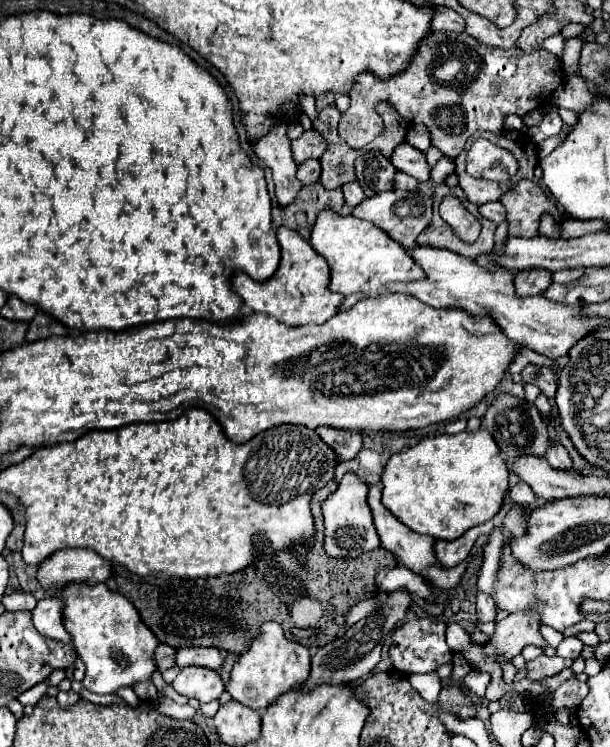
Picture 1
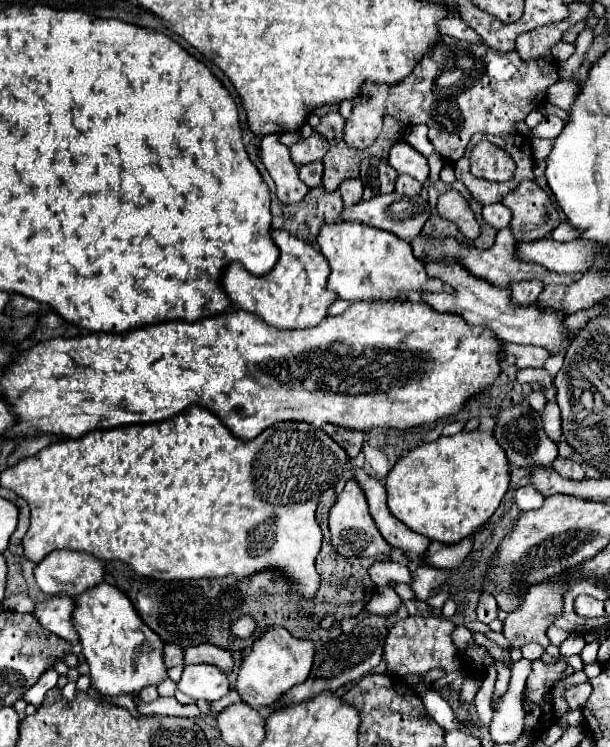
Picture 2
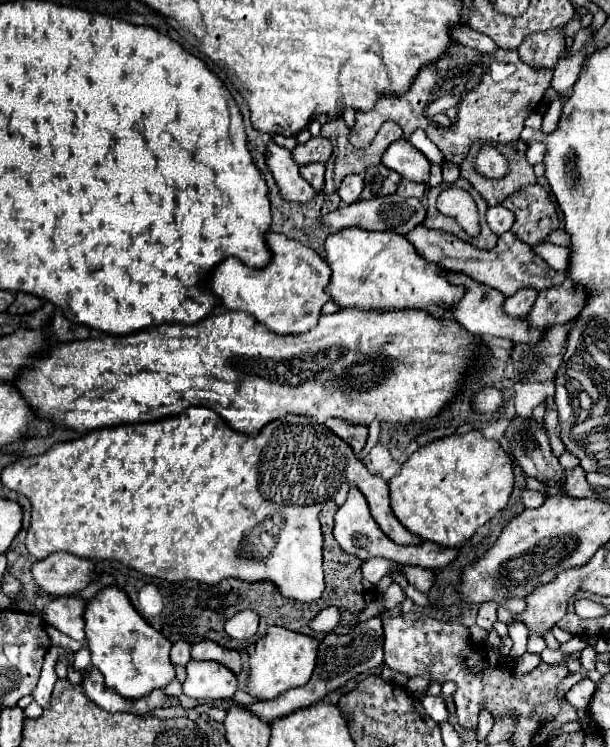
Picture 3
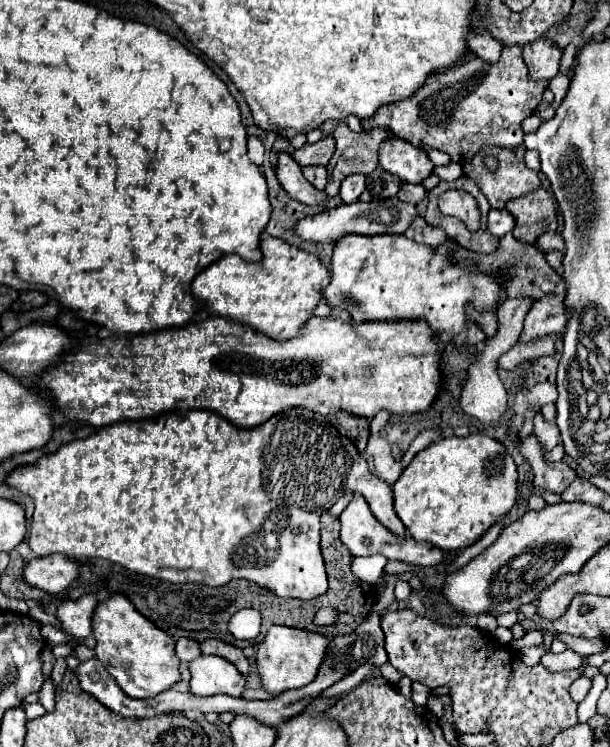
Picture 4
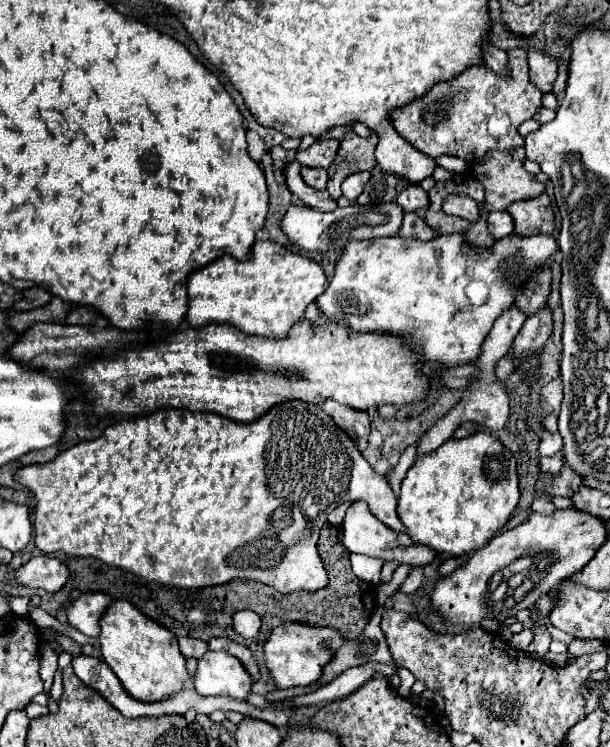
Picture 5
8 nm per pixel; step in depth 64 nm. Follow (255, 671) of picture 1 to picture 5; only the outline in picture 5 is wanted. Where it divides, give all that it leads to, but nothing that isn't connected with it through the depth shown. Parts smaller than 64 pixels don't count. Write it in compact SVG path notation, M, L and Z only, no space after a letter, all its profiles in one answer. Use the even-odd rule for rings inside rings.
M282 624L272 630L264 646L266 668L278 688L308 686L322 676L322 668L332 660L338 648L344 646L344 636L336 628L310 626L310 624Z

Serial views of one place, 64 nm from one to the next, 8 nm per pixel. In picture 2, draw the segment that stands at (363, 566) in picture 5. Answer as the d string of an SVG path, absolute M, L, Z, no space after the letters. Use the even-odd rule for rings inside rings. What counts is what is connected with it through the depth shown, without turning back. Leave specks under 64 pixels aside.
M388 560L388 562L374 562L368 568L368 576L376 586L388 586L390 582L410 582L408 566Z

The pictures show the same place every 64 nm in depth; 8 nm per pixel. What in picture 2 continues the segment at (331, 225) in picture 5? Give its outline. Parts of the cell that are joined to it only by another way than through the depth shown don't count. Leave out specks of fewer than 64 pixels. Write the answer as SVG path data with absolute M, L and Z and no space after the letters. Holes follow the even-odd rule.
M426 190L420 196L404 196L404 194L398 194L398 192L382 194L382 196L376 196L372 200L362 200L358 204L350 206L350 208L344 208L342 214L340 214L342 222L356 220L360 224L392 232L406 242L410 242L416 234L420 234L420 230L422 230L422 226L428 218L430 218L430 208L428 208L428 202L426 202Z

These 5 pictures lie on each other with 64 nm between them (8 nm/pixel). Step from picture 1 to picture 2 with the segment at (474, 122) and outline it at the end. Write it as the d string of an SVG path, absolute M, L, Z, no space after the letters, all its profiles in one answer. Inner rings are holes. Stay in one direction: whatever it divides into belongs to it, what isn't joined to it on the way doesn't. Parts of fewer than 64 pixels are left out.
M442 36L442 42L430 54L426 54L424 60L420 60L420 64L404 82L396 86L386 86L386 84L364 86L366 98L354 100L352 116L346 120L344 140L354 148L368 148L374 144L374 140L382 130L382 118L392 116L396 120L402 120L404 124L426 124L430 128L430 142L434 144L438 154L446 162L454 164L464 154L470 138L478 132L488 136L514 136L516 122L524 120L532 110L536 110L548 86L556 82L558 82L558 70L546 58L542 58L540 62L536 60L526 62L518 56L518 52L496 52L494 48L474 46L468 42L454 40L450 36Z

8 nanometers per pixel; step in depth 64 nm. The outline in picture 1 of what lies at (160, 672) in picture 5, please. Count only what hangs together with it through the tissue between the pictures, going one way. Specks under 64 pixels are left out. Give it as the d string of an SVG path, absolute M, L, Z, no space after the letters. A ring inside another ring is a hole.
M70 584L62 592L62 600L66 630L72 634L74 648L86 664L82 684L90 692L114 694L120 688L152 680L152 674L156 672L154 652L160 642L122 594L112 592L106 584Z

